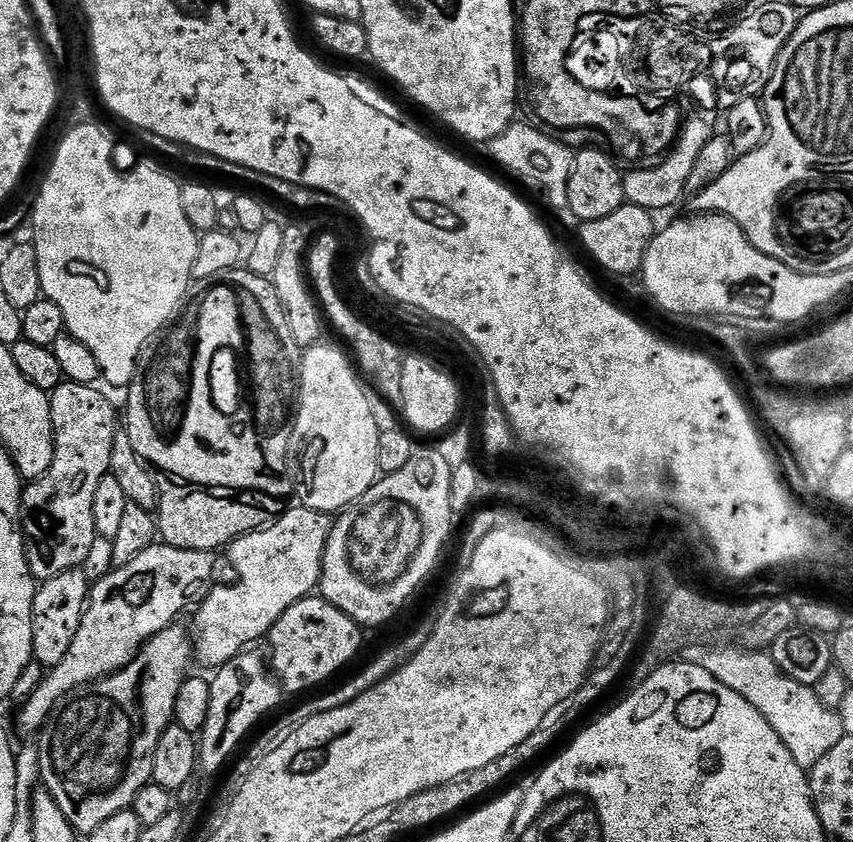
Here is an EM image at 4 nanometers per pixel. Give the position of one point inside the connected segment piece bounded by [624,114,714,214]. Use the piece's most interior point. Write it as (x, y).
(660, 187)

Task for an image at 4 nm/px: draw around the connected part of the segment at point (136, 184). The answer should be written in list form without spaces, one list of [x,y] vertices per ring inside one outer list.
[[[80,128],[80,132],[72,132],[68,135],[68,140],[64,140],[64,148],[60,148],[60,156],[56,156],[52,176],[48,176],[44,196],[40,196],[40,204],[36,208],[36,241],[40,252],[38,278],[42,280],[42,293],[47,300],[54,302],[54,306],[58,306],[58,310],[62,310],[66,331],[78,338],[78,342],[82,342],[94,354],[94,358],[98,358],[103,383],[113,384],[120,390],[127,389],[132,383],[132,376],[136,373],[136,361],[141,359],[142,353],[149,347],[148,339],[181,311],[189,295],[188,284],[193,283],[192,267],[198,254],[200,236],[194,226],[190,226],[186,213],[182,210],[180,189],[181,185],[176,184],[174,177],[167,176],[162,169],[151,168],[148,164],[140,164],[137,168],[129,167],[122,173],[112,171],[112,168],[108,168],[108,143],[104,136],[100,136],[96,128]]]

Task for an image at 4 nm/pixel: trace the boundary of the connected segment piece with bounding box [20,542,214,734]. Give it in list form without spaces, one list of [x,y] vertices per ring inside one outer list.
[[[163,542],[151,544],[138,558],[126,562],[121,568],[113,567],[100,581],[91,585],[88,594],[88,603],[84,610],[84,617],[78,626],[78,634],[74,634],[74,642],[70,642],[70,650],[62,658],[62,662],[51,665],[52,672],[43,677],[40,685],[33,690],[28,699],[23,701],[20,712],[20,724],[32,734],[39,733],[44,722],[52,712],[55,704],[67,692],[81,688],[84,684],[91,684],[93,680],[100,680],[103,676],[111,676],[135,658],[140,647],[152,636],[162,630],[173,627],[176,615],[187,606],[188,600],[199,601],[208,595],[212,580],[213,553],[199,552],[198,550],[182,550]]]

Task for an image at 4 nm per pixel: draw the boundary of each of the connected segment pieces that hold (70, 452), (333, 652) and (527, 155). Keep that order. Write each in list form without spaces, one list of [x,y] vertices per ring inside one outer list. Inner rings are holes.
[[[65,382],[50,394],[50,418],[54,438],[54,462],[42,478],[31,481],[20,493],[18,523],[27,537],[24,553],[32,575],[43,582],[63,572],[79,569],[88,560],[92,547],[98,544],[94,526],[94,490],[98,482],[112,470],[110,454],[114,450],[114,438],[118,431],[116,408],[99,392],[99,387],[90,384]]]
[[[316,594],[290,606],[290,610],[286,610],[286,614],[282,614],[276,623],[271,637],[272,648],[276,651],[276,664],[280,667],[279,683],[285,689],[293,688],[300,692],[310,687],[312,680],[326,679],[335,668],[343,666],[344,660],[355,654],[357,628],[358,625],[342,614],[342,610]]]
[[[513,122],[504,132],[487,141],[486,148],[506,171],[513,172],[518,179],[525,180],[532,188],[537,188],[550,203],[567,205],[573,149],[570,150],[562,141],[547,136],[547,134],[552,135],[547,131],[536,128],[531,128],[528,124]]]

